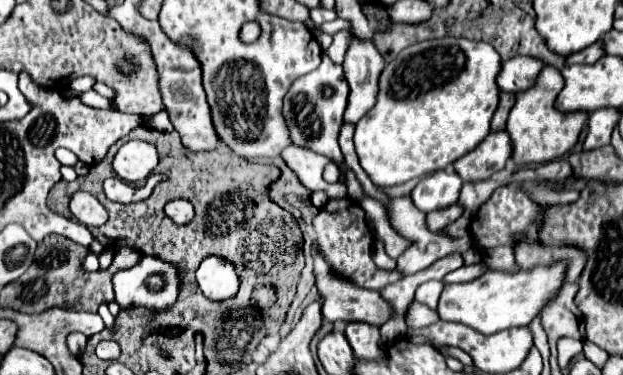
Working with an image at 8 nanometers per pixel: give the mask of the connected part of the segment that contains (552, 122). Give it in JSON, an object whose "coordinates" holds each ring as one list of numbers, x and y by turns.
{"coordinates":[[545,66,533,88,527,88,525,92,517,94,517,102,509,114,507,120,507,134,511,138,513,144,513,160,515,164,523,166,523,164,545,164,551,160,557,160,561,156,565,156,579,140,579,134,587,122,585,112,575,112,575,114,561,114,555,110,553,102,557,98,557,94,563,88,563,76,557,68,553,66]]}

